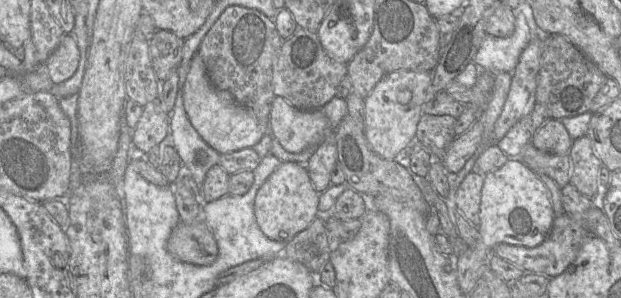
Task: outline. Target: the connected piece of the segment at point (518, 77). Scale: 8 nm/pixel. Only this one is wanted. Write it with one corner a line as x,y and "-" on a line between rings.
532,39
519,56
502,111
494,125
495,143
520,119
530,115
536,103
536,80
543,39

